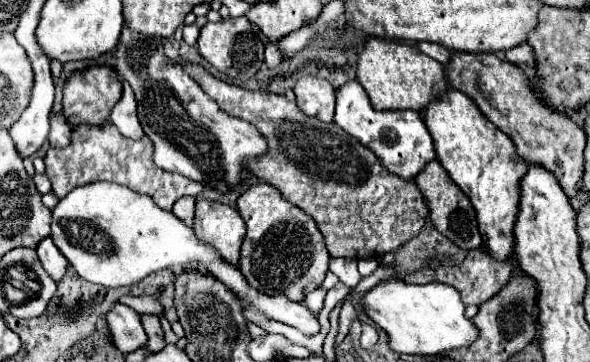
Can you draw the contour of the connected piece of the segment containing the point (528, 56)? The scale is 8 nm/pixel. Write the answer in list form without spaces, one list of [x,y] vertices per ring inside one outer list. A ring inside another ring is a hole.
[[[523,43],[523,45],[517,45],[509,51],[505,51],[505,57],[511,63],[535,63],[535,53],[531,51],[529,43]]]

